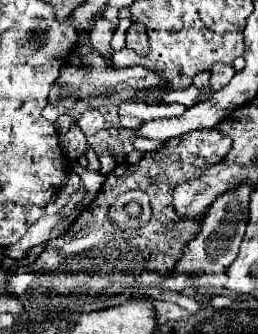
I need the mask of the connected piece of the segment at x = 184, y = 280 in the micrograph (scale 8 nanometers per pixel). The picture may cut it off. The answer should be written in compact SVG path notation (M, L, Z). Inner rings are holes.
M178 274L174 278L166 278L164 288L166 290L174 290L174 292L182 292L186 288L194 288L194 282L190 282L190 278L186 274Z

